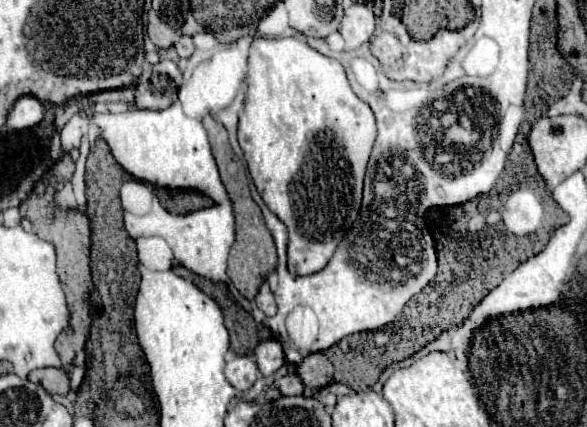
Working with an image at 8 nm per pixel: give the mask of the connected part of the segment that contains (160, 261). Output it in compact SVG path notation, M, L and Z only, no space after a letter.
M149 235L149 237L139 237L139 239L133 239L137 247L138 255L138 269L139 265L145 265L149 269L171 269L173 273L175 270L175 259L173 259L173 253L169 249L169 245L156 235Z

